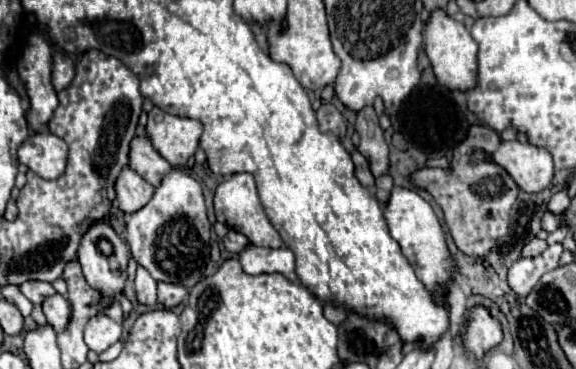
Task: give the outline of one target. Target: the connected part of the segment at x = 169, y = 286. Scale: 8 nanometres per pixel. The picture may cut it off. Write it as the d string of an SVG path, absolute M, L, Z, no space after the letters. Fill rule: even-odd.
M159 282L159 302L165 308L173 308L173 306L181 304L185 296L187 296L187 288L185 286L173 284L173 282Z

